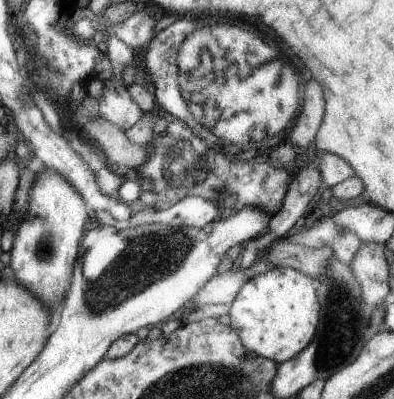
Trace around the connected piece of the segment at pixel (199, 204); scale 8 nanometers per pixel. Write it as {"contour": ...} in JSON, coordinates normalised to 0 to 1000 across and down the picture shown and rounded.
{"contour":[[[475,491],[452,499],[424,524],[406,529],[350,529],[327,546],[330,559],[411,564],[437,574],[508,574],[538,556],[558,526],[558,511],[513,494]]]}

